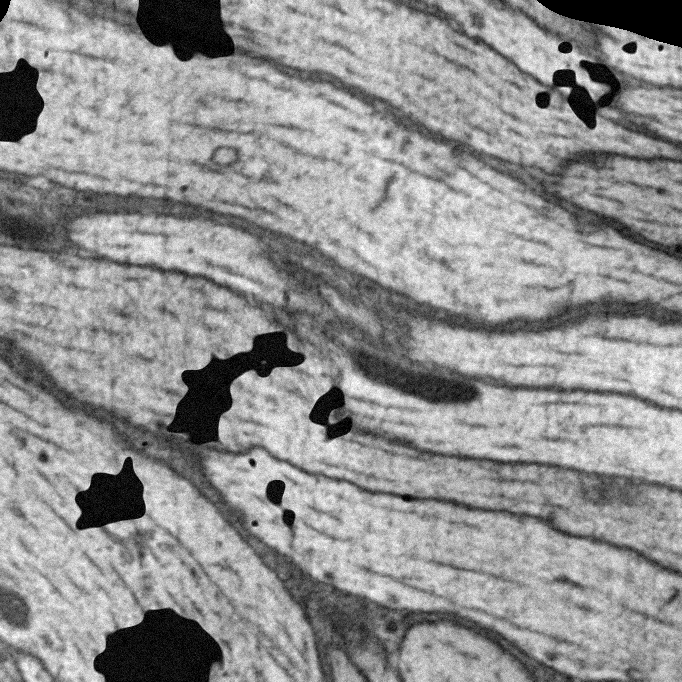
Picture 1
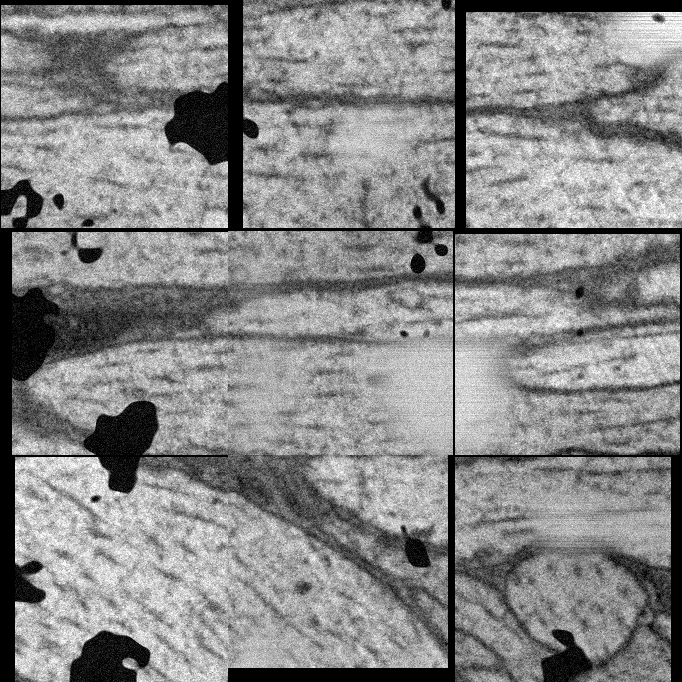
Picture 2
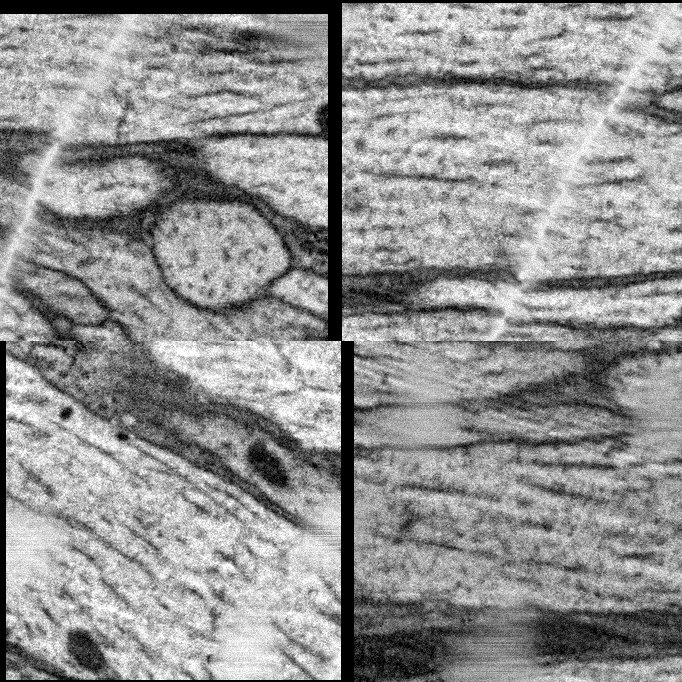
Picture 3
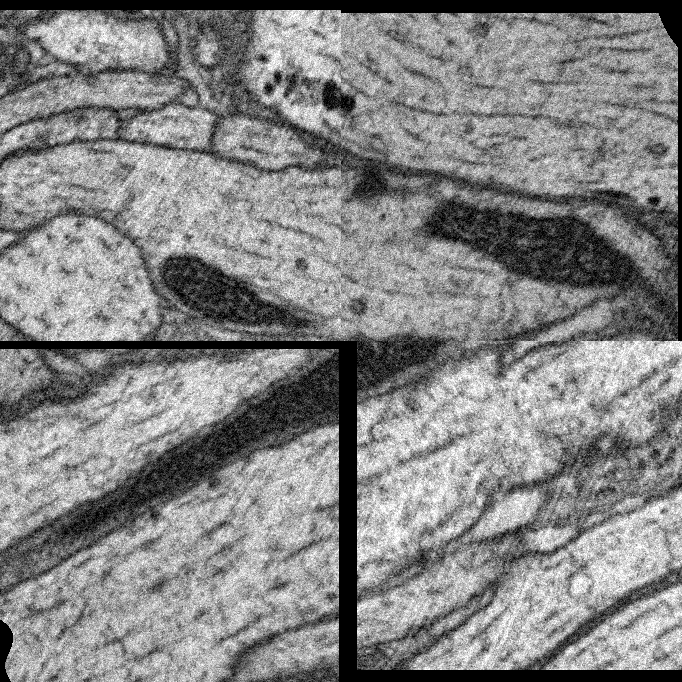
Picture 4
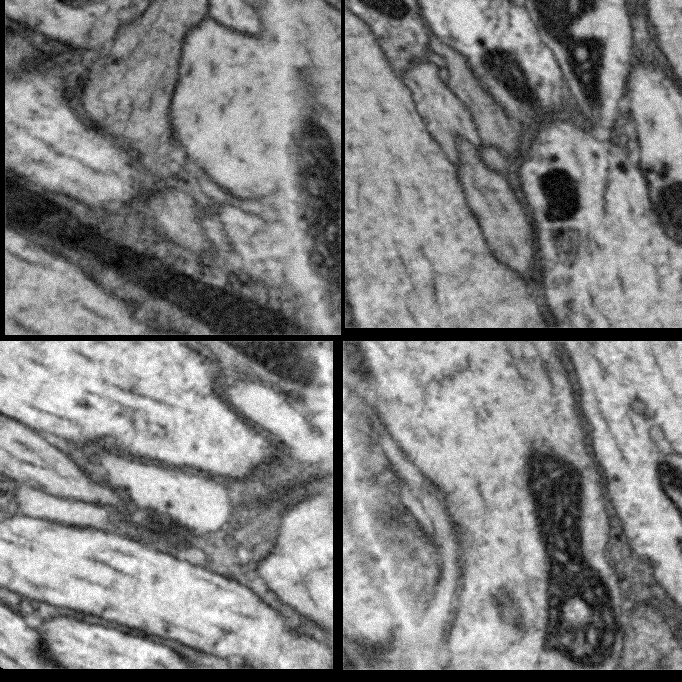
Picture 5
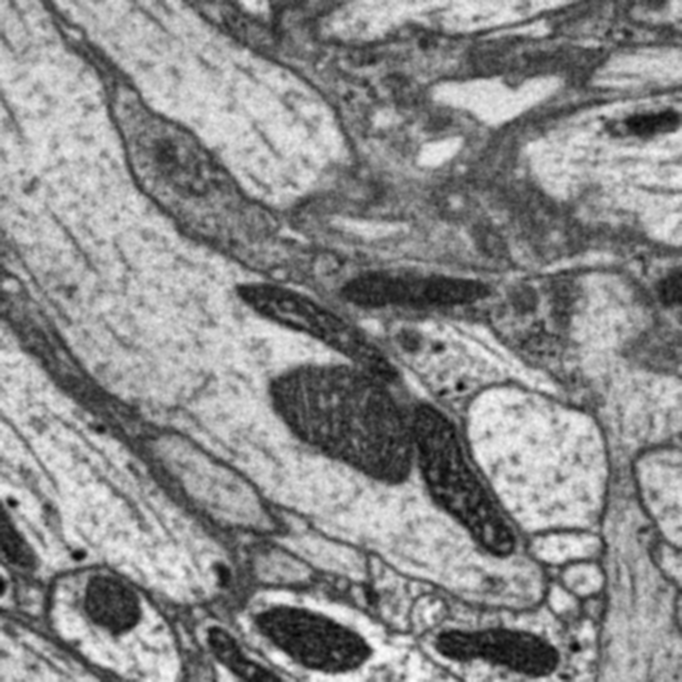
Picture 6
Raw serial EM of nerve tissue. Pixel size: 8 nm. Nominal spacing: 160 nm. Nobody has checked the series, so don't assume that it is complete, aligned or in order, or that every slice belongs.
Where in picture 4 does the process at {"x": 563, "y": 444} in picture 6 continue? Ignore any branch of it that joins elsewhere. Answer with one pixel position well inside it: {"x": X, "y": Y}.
{"x": 71, "y": 279}

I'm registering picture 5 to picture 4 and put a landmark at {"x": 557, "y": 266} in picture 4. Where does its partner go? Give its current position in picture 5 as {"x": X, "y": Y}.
{"x": 539, "y": 481}

